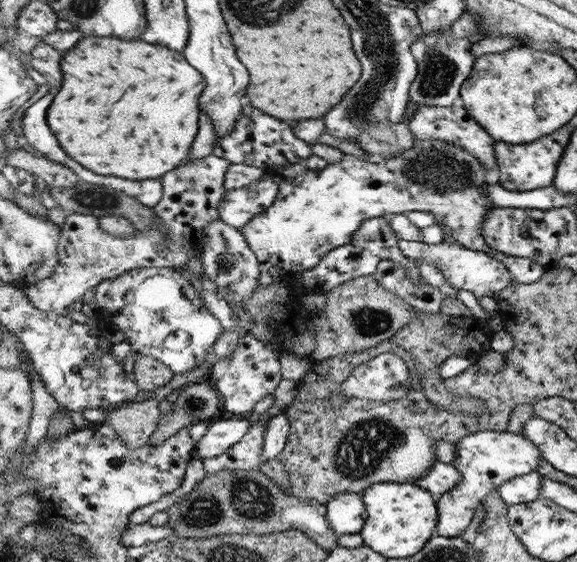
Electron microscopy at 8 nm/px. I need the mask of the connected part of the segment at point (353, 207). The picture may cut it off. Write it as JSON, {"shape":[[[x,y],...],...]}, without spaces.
{"shape":[[[414,139],[415,147],[403,151],[400,155],[382,159],[360,159],[353,155],[345,155],[341,161],[328,164],[323,170],[308,168],[305,162],[291,163],[288,167],[271,168],[271,179],[277,183],[280,195],[267,211],[256,215],[248,225],[241,228],[249,248],[256,253],[260,260],[260,283],[290,284],[295,282],[305,270],[317,267],[320,260],[325,258],[335,248],[352,242],[352,235],[360,229],[361,223],[367,218],[375,218],[394,214],[406,214],[409,211],[427,211],[432,213],[437,224],[447,227],[451,237],[462,247],[472,251],[487,252],[508,266],[512,273],[514,284],[532,284],[544,277],[546,268],[527,257],[514,257],[492,249],[484,239],[483,225],[485,215],[496,205],[485,194],[486,183],[493,183],[495,177],[489,175],[489,170],[459,145],[438,141],[437,139]]]}

